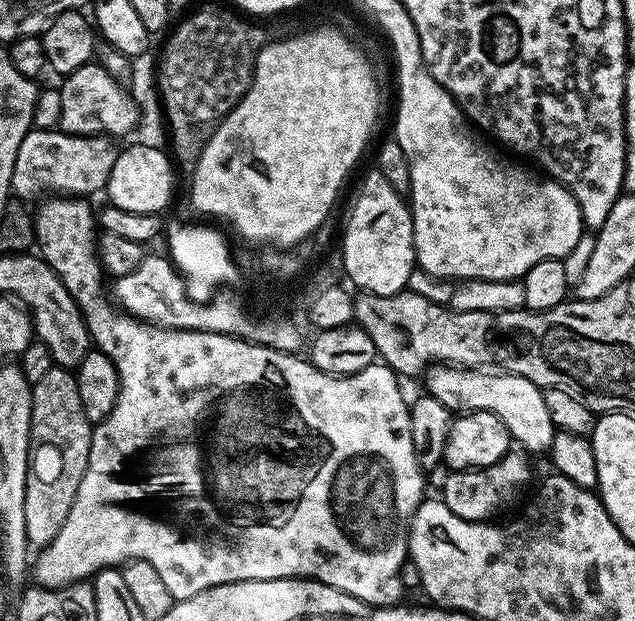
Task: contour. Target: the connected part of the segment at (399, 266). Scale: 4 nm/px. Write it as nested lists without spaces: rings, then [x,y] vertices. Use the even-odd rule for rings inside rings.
[[[370,170],[361,180],[361,189],[353,200],[353,209],[349,212],[349,221],[345,224],[345,244],[339,248],[345,260],[345,276],[347,280],[363,292],[390,296],[396,292],[406,291],[406,284],[415,269],[417,255],[413,249],[413,214],[406,197],[383,178],[383,174]]]

